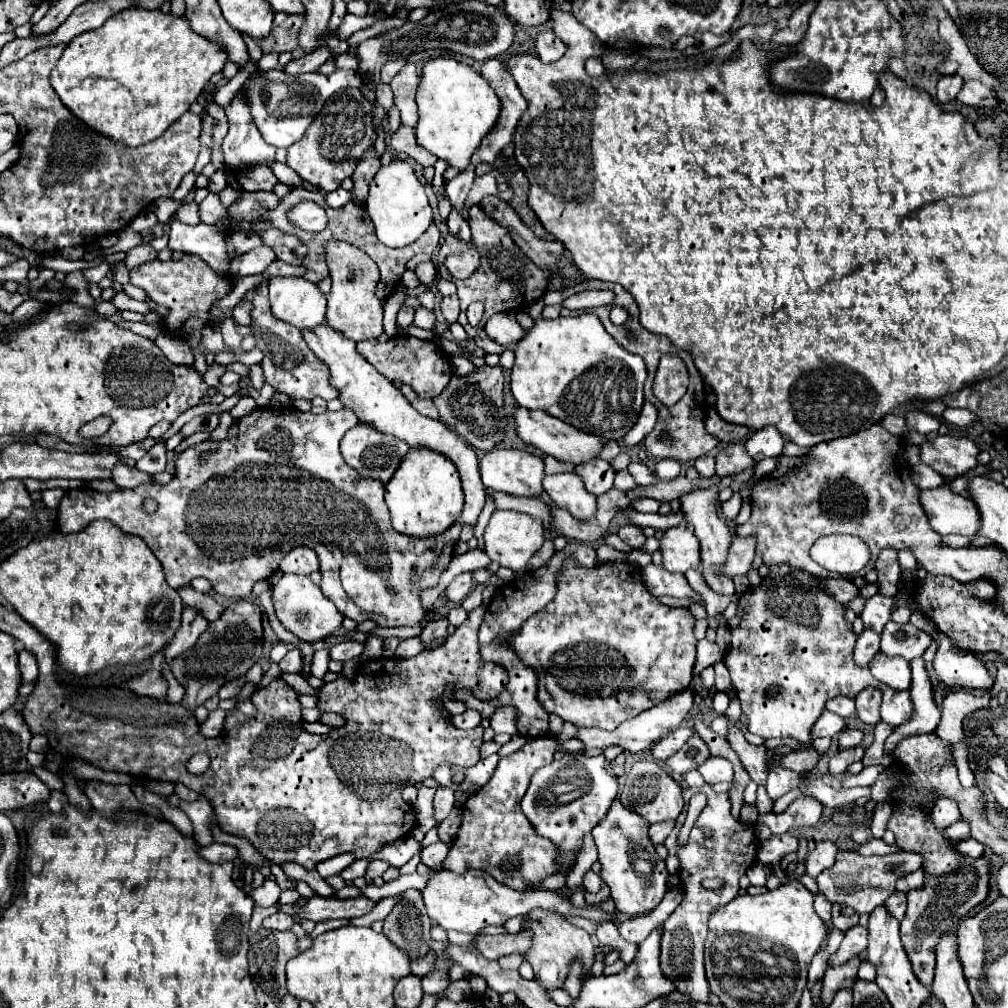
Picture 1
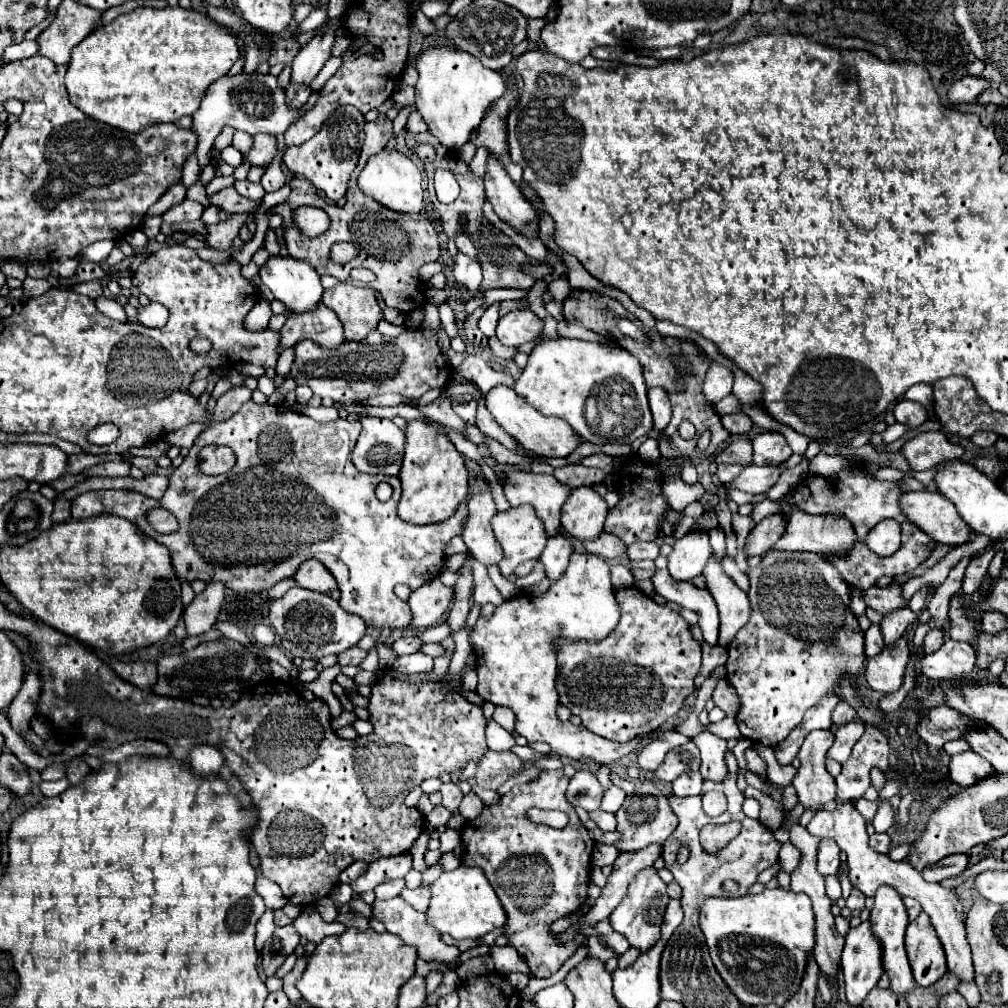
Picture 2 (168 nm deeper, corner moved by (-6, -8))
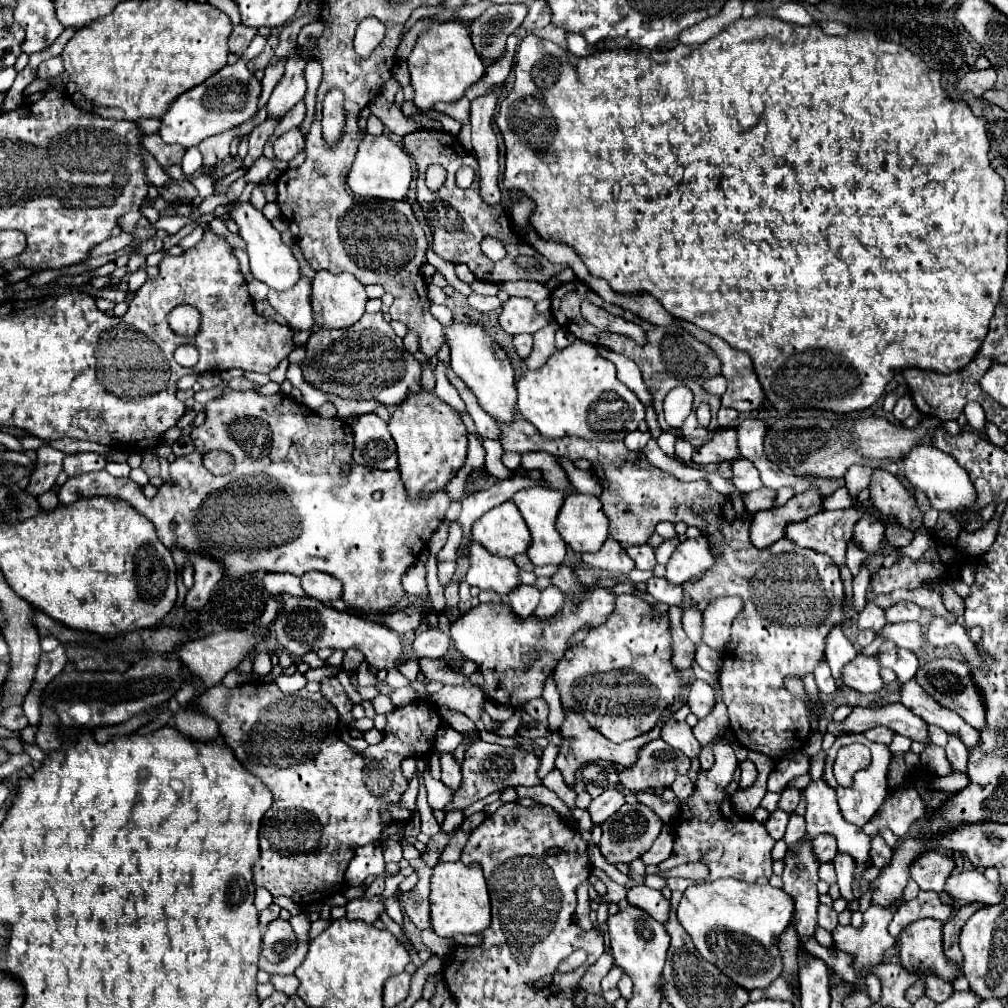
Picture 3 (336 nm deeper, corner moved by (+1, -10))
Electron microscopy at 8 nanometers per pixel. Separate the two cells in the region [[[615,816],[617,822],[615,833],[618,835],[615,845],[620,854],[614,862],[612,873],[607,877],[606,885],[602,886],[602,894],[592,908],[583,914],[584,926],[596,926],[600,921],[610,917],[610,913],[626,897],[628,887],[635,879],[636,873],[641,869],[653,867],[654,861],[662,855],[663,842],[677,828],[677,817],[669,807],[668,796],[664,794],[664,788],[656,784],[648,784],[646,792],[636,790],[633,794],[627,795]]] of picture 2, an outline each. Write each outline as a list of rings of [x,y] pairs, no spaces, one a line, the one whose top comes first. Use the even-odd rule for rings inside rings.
[[[648,784],[646,792],[636,790],[633,794],[627,795],[615,816],[615,833],[618,835],[615,845],[620,853],[640,851],[642,848],[651,847],[652,844],[663,845],[677,828],[677,817],[669,807],[668,796],[664,794],[664,788],[656,784]]]
[[[652,844],[640,851],[620,853],[614,862],[612,873],[602,886],[602,894],[592,908],[583,914],[582,925],[596,926],[600,921],[610,917],[622,899],[626,897],[630,883],[641,869],[653,867],[654,861],[662,855],[663,845]]]

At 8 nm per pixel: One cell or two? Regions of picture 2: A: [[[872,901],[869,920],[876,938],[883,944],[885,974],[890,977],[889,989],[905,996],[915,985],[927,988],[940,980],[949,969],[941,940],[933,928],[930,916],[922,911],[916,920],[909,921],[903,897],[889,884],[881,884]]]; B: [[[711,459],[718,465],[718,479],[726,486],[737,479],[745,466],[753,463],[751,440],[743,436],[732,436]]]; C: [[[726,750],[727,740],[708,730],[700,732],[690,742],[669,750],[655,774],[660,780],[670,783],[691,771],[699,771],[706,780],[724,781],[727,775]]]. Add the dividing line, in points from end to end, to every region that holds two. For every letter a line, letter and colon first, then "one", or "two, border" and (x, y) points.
A: two, border (909, 921), (904, 933), (904, 948), (912, 979), (916, 984)
B: two, border (718, 465), (720, 463), (741, 463), (744, 466)
C: two, border (691, 740), (699, 752), (699, 770)

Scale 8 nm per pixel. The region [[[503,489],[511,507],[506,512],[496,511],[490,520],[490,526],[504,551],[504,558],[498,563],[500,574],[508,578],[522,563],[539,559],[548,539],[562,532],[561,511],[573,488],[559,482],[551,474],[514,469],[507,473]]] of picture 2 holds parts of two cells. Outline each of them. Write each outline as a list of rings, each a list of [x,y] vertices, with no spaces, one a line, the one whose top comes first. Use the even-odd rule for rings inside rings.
[[[514,469],[507,473],[503,489],[511,507],[530,505],[534,508],[549,538],[562,532],[561,511],[573,488],[551,474]]]
[[[530,505],[510,507],[506,512],[496,511],[496,514],[490,520],[490,526],[494,537],[504,551],[504,558],[498,563],[498,568],[500,569],[500,574],[506,578],[514,574],[514,571],[522,563],[532,559],[539,559],[549,539],[545,532],[544,523],[538,518],[536,511]]]

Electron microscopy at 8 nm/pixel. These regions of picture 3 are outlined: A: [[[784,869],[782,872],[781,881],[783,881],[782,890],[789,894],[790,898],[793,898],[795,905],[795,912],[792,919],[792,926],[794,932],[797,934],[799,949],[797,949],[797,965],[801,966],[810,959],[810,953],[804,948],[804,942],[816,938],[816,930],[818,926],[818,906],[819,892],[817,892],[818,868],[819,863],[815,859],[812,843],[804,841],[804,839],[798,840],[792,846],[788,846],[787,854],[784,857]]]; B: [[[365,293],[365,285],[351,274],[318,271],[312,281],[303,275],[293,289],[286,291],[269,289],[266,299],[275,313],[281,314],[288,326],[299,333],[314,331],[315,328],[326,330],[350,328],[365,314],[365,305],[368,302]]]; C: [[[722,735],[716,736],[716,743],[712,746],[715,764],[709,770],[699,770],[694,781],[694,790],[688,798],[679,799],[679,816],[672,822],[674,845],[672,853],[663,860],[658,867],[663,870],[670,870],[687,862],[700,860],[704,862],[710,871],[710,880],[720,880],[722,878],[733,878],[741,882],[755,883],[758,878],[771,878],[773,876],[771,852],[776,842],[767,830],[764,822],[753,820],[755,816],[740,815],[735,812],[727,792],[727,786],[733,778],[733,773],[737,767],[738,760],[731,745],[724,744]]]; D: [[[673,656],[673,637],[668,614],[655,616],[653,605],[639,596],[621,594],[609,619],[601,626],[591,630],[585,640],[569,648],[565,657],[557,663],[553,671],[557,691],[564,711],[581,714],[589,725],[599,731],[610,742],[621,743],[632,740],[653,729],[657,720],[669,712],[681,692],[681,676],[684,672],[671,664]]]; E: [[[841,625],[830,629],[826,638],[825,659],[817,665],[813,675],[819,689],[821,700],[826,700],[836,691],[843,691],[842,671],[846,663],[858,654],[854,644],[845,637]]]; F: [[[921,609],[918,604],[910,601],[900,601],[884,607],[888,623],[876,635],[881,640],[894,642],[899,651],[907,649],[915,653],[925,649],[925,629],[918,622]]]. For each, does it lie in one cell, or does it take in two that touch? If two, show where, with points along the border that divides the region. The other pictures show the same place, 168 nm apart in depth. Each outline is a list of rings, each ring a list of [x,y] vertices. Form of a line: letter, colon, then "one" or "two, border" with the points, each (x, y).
A: one
B: two, border (312, 281), (310, 304), (316, 327)
C: one
D: one
E: two, border (824, 659), (830, 669), (836, 690)
F: two, border (917, 621), (903, 620), (888, 623)

